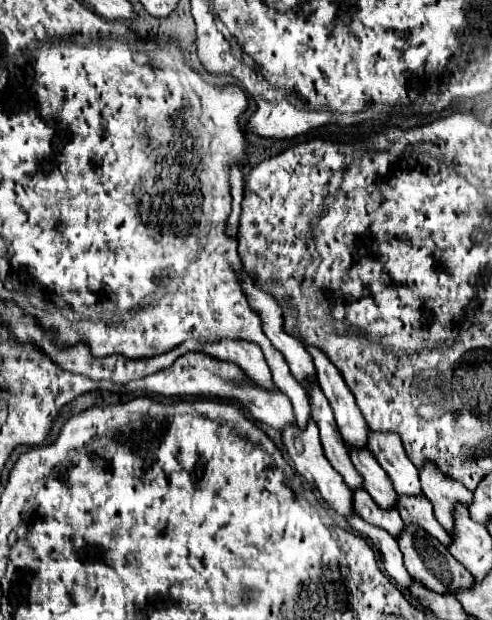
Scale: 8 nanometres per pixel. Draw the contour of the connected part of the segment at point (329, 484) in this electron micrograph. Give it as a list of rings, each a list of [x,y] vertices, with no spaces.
[[[311,421],[307,425],[307,429],[299,429],[299,427],[287,427],[283,431],[283,443],[285,443],[285,449],[291,457],[291,461],[295,463],[295,469],[301,477],[307,479],[307,483],[311,487],[315,487],[323,501],[331,505],[333,511],[337,511],[341,517],[349,517],[355,513],[355,507],[353,507],[353,491],[349,487],[345,487],[343,479],[339,479],[339,473],[331,467],[331,463],[327,461],[325,453],[323,453],[323,447],[321,447],[321,441],[319,441],[319,429],[317,425]]]

